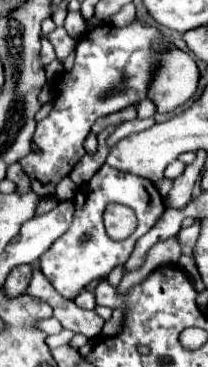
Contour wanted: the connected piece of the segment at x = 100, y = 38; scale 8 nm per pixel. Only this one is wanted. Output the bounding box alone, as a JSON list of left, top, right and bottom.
[18,22,174,186]

